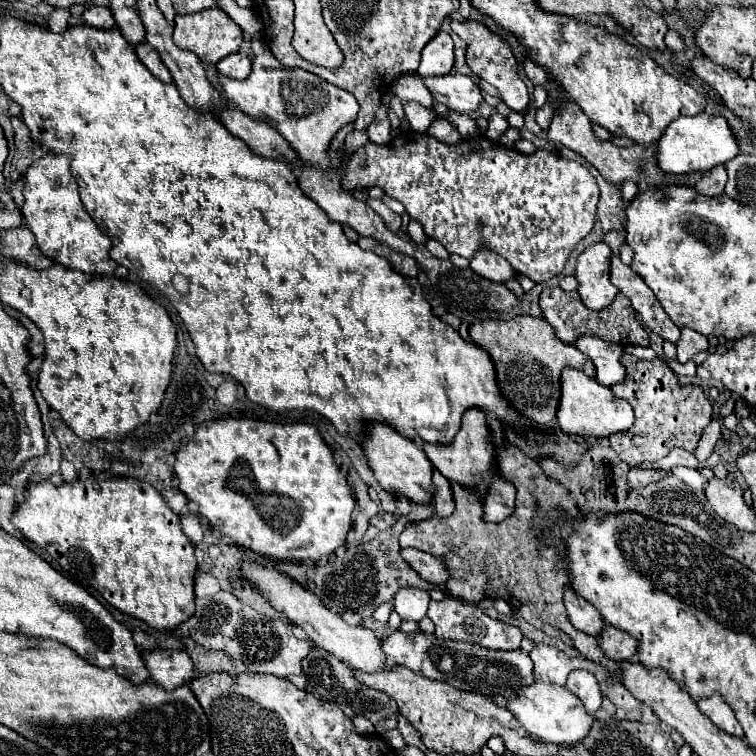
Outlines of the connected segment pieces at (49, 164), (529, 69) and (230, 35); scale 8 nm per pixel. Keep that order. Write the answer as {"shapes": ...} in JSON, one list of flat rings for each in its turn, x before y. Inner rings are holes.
{"shapes":[[[46,153,36,159,24,173,24,205,22,215,28,229,34,233,40,251,52,257,68,269,78,269,84,273,112,275,116,261,110,257,112,241,88,215,84,203,78,195,78,185,70,175,68,157]],[[524,59,524,71,526,71,526,77,528,77,534,85,540,85,540,87,546,89,546,85,548,85,548,73,544,73,544,71,540,69,540,65,532,65,532,61]],[[218,7,204,9,190,15,176,15,174,19,174,41,178,47,196,53,204,63,218,63,226,55,232,55,242,45,242,29]]]}

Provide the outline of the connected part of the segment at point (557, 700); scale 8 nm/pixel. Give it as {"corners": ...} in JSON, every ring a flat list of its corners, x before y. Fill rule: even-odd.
{"corners":[[542,679,536,681,532,687,524,687,518,697,508,701,508,711,524,725,524,729,534,733,542,741,552,741,562,745,584,739,596,719,592,713,586,713,582,701,574,693,570,693,570,689]]}

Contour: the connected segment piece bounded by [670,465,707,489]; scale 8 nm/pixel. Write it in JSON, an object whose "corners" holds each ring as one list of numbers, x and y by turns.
{"corners":[[672,467,670,469,670,473,674,475,674,477,678,477,680,481,684,481,686,485,690,485,690,487,696,487,696,489,705,489,707,479,702,477,696,469,688,469,688,467]]}

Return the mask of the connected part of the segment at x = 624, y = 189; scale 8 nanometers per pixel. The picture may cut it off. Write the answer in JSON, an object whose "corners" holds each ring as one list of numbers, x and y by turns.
{"corners":[[624,181,622,185,620,185,620,193,622,193,622,203,624,205,628,205,634,197,636,197,636,193,640,191,640,187,636,185,636,181]]}

